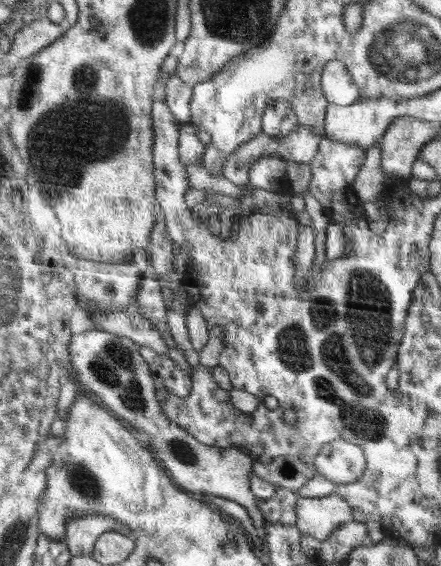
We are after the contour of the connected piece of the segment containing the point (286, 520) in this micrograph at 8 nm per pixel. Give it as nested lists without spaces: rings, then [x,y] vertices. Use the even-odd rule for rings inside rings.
[[[274,485],[274,494],[267,499],[257,499],[258,508],[268,523],[295,525],[296,505],[299,496],[296,492]]]

